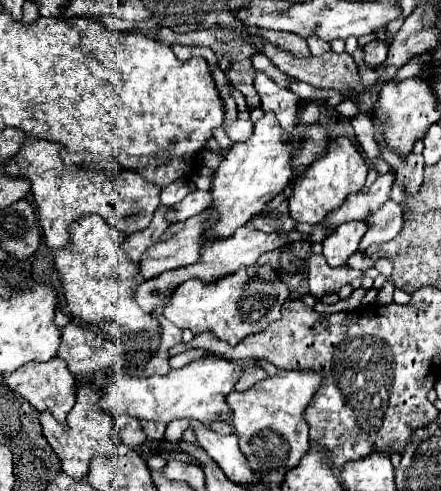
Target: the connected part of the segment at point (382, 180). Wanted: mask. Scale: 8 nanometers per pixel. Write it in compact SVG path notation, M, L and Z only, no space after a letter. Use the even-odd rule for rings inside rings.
M393 171L379 173L375 183L367 191L351 193L339 209L335 209L333 213L327 213L327 217L323 221L323 227L327 231L331 231L331 229L335 229L337 225L341 225L343 221L349 221L349 219L359 219L365 225L371 225L369 215L379 211L391 199L393 181L395 181Z

